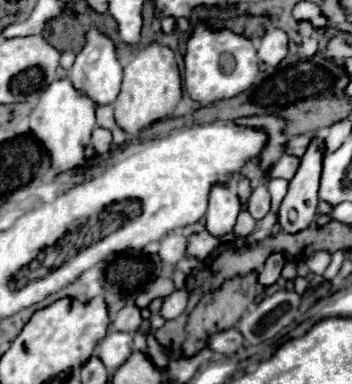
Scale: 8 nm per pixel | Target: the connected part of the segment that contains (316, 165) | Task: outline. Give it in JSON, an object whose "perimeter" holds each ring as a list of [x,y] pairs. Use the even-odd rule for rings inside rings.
{"perimeter":[[[314,137],[300,159],[300,167],[290,181],[288,193],[280,205],[278,219],[282,229],[296,233],[306,229],[316,219],[318,207],[318,183],[322,175],[322,159],[326,155],[326,145],[322,137]]]}

